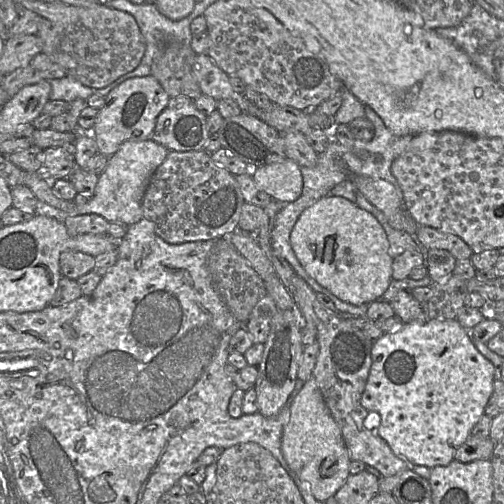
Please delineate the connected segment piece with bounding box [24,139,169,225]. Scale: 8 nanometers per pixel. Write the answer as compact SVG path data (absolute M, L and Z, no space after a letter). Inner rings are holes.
M126 141L108 160L106 169L99 175L95 193L84 205L66 201L56 196L51 188L51 181L42 173L26 173L24 186L28 187L43 203L55 207L63 216L98 214L109 223L121 221L127 225L139 222L143 218L142 200L151 176L165 160L169 150L157 142Z

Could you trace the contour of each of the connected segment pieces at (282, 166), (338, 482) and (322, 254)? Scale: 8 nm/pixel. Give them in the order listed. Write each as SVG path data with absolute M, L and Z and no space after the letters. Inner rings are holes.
M288 158L281 162L258 167L252 179L273 199L287 203L297 200L303 189L301 167Z
M313 376L304 383L291 404L290 417L283 428L281 452L289 468L309 484L318 501L325 502L333 497L350 475L349 451Z
M329 194L306 208L291 231L290 243L308 275L339 299L352 305L369 305L376 301L392 280L393 258L389 254L385 230L372 214L343 197Z

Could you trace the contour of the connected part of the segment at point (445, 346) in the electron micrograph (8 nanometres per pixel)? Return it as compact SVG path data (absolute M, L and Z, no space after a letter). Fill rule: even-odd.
M456 319L405 323L400 330L384 333L373 342L371 358L361 405L368 412L380 415L377 434L408 465L429 468L448 465L454 460L455 451L468 439L472 428L484 415L493 392L494 366L473 345L471 333Z

